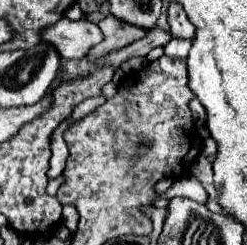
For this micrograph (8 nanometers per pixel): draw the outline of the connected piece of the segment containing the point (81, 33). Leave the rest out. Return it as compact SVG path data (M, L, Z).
M64 17L42 33L42 41L52 43L62 59L80 59L86 57L94 45L102 43L104 35L100 27L86 17L78 21Z

